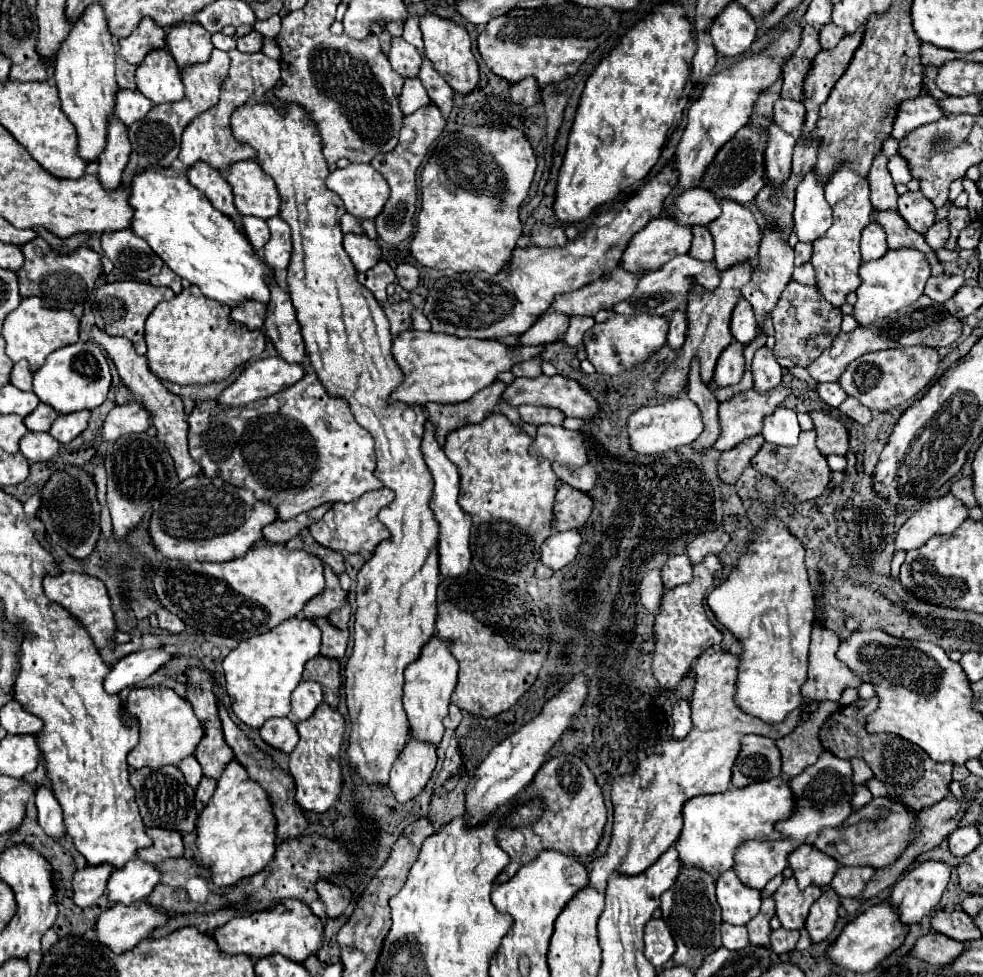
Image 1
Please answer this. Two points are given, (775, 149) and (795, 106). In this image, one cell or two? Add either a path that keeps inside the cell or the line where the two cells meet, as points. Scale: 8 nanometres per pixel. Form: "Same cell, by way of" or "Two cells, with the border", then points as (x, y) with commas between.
Two cells, with the border (773, 120), (784, 131), (787, 131), (787, 134), (793, 135), (793, 138), (797, 140)

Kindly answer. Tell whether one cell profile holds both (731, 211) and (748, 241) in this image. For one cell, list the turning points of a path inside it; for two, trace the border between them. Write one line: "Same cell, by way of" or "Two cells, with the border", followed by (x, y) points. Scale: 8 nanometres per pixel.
Same cell, by way of (725, 221)

